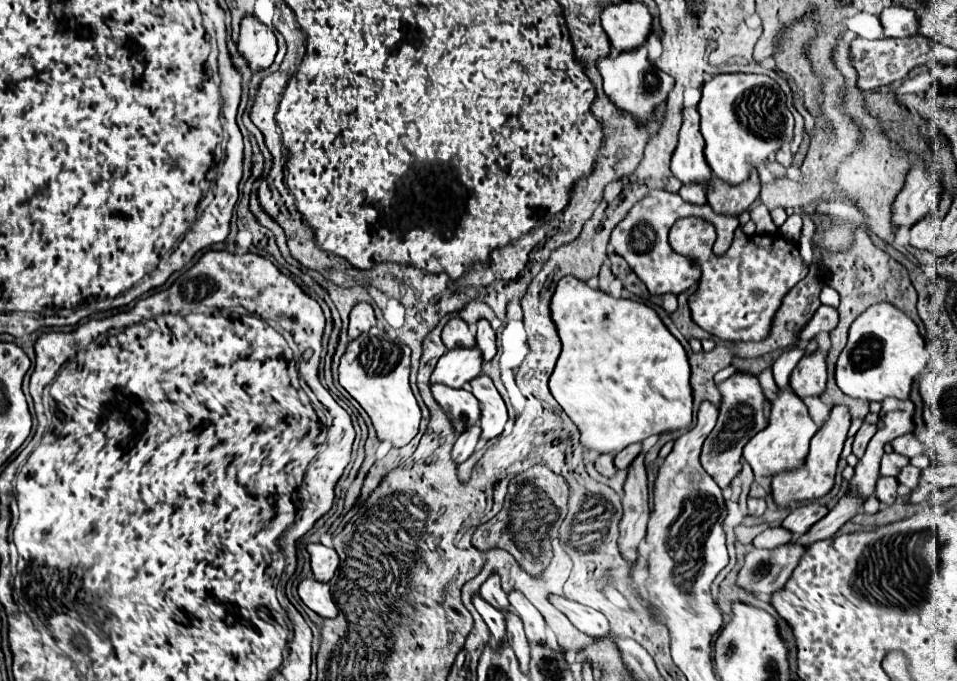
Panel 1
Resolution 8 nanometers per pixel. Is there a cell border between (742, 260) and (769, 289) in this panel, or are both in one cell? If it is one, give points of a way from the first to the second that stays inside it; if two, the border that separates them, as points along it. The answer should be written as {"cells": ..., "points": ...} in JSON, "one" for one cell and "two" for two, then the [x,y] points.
{"cells":"one","points":[[747,281]]}

